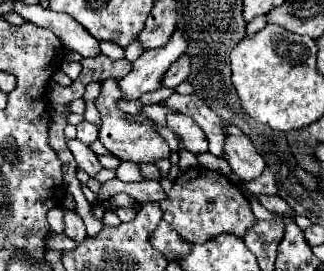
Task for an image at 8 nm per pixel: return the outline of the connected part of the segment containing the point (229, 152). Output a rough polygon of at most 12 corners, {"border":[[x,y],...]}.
{"border":[[237,126],[227,128],[223,158],[243,182],[265,168],[261,152]]}

